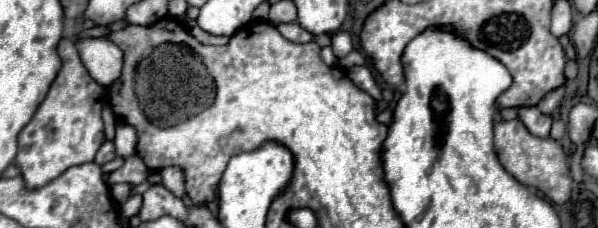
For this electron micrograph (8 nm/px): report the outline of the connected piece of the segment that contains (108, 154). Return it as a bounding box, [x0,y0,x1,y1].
[95,140,117,166]

